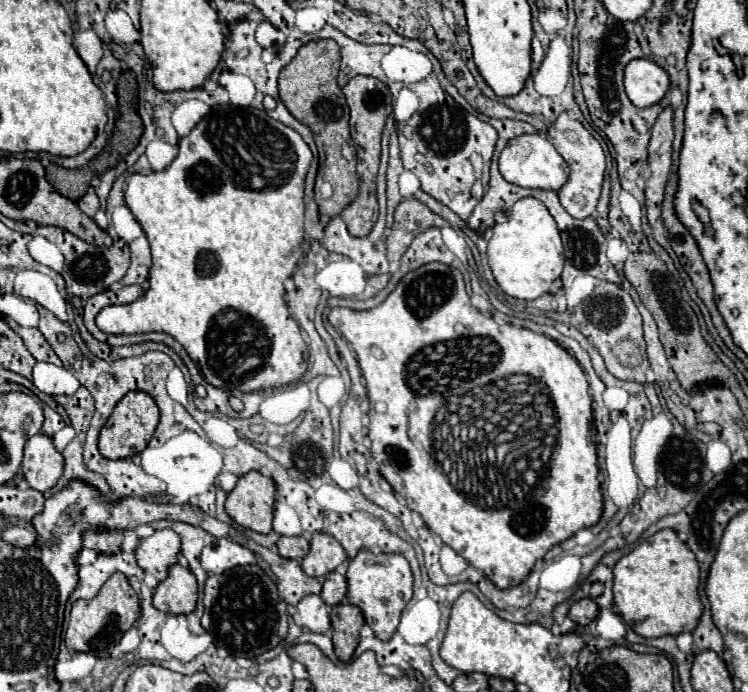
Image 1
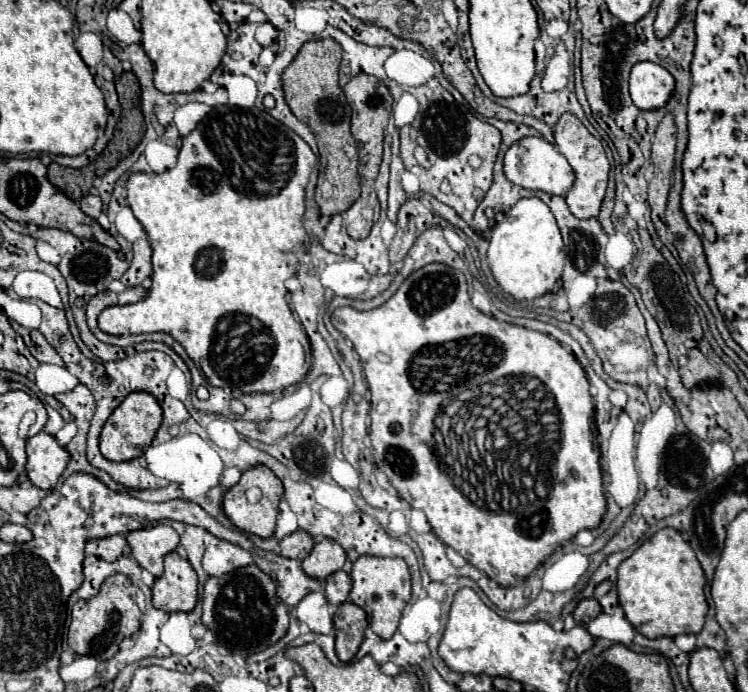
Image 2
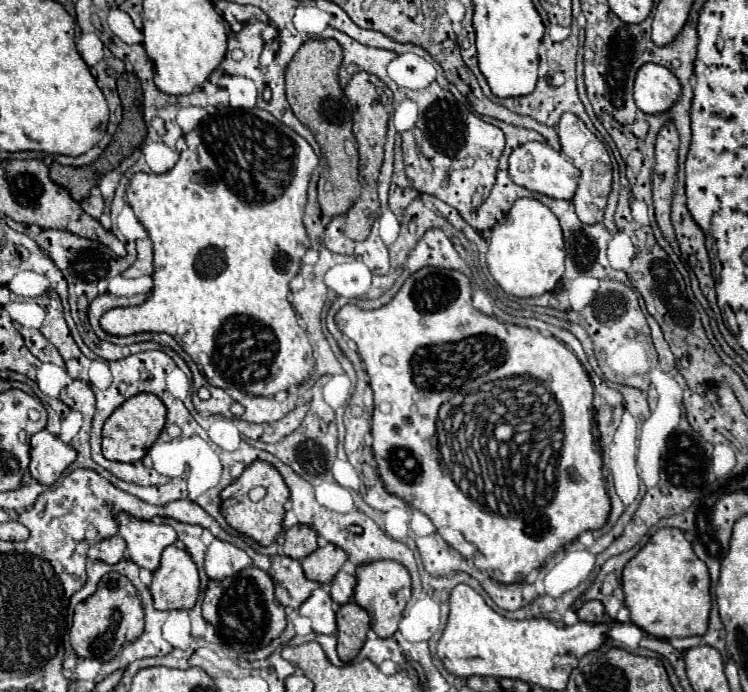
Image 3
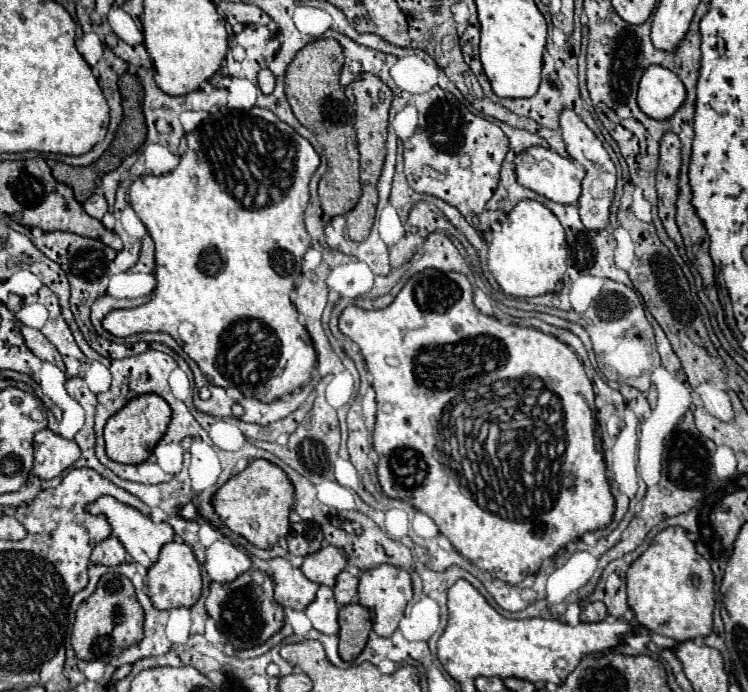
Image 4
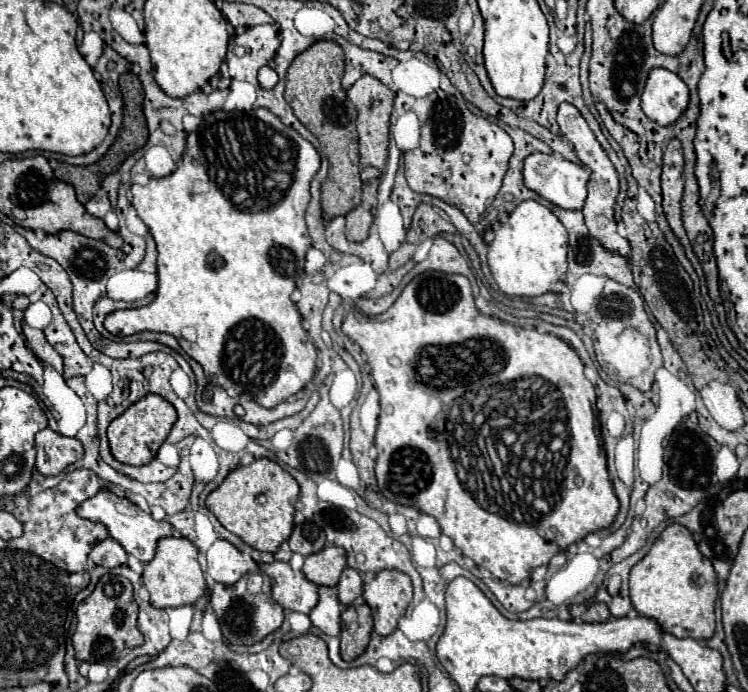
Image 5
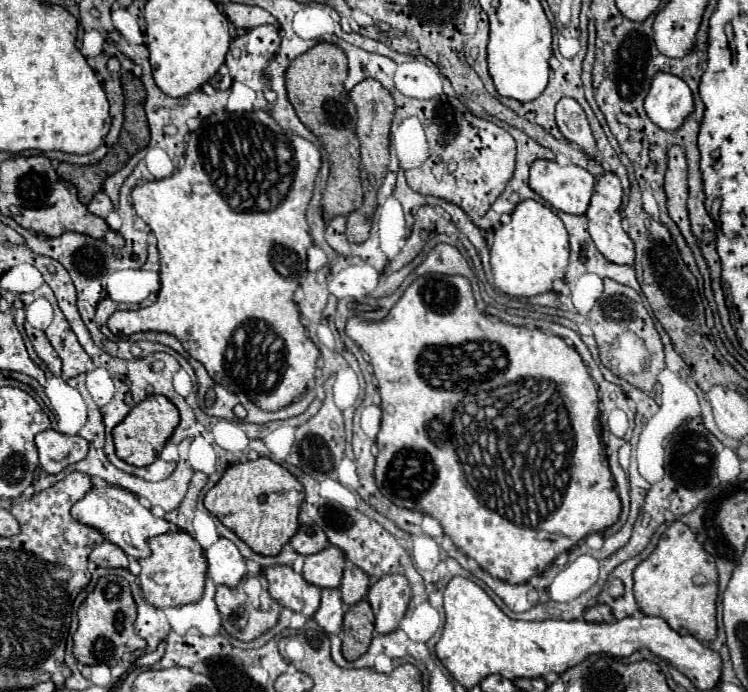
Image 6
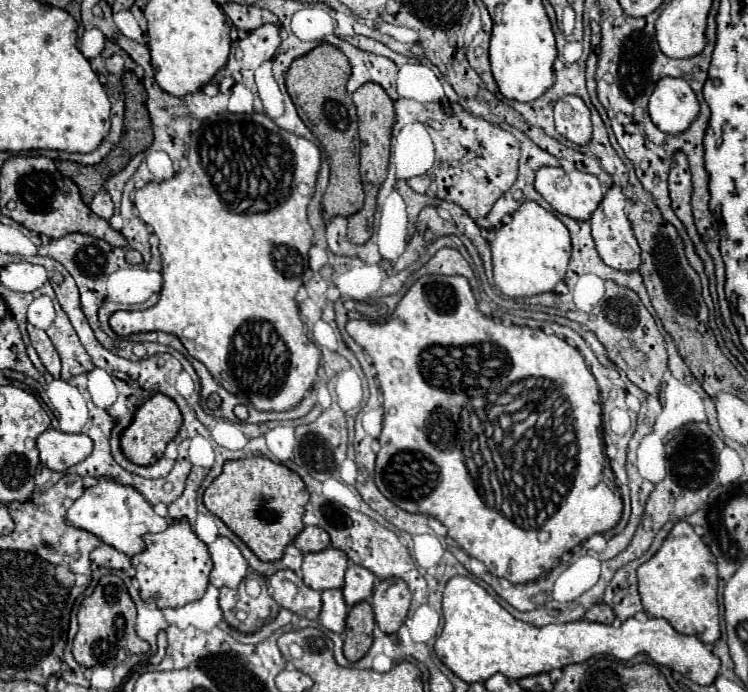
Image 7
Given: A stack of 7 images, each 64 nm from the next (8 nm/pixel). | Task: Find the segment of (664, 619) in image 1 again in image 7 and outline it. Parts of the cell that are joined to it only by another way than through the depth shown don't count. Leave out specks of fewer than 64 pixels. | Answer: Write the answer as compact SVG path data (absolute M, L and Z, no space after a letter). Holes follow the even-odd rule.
M688 522L674 524L660 550L638 568L638 592L644 612L654 618L664 618L680 634L692 634L704 644L714 644L720 638L718 620L718 572L716 558L704 546L702 538Z

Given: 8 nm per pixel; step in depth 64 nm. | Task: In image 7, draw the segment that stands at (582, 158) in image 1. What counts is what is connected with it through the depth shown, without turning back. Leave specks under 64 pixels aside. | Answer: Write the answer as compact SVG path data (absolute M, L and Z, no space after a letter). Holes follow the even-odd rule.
M564 96L554 106L556 130L578 146L586 146L592 140L590 110L578 96ZM612 184L606 190L604 198L600 200L598 208L590 216L592 238L596 242L596 250L598 250L600 258L608 266L612 266L616 270L638 270L638 266L640 266L640 248L638 248L638 242L632 234L632 228L630 228L630 222L624 214L624 208L626 208L626 196L624 196L624 192L618 184Z

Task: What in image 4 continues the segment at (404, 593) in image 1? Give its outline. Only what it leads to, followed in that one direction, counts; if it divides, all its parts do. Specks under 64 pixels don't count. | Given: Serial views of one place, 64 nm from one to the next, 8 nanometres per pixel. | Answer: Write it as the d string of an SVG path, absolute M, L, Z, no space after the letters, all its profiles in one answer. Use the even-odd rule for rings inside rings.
M380 564L376 568L364 570L358 580L358 598L360 604L372 612L372 628L378 636L392 636L398 628L398 622L404 614L406 604L412 598L412 580L410 574L392 564Z

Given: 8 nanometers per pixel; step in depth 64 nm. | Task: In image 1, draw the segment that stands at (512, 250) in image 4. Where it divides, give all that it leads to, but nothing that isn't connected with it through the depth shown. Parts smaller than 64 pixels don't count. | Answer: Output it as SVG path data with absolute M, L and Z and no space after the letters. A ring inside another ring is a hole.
M522 198L512 206L508 220L496 224L492 230L488 262L498 286L518 300L536 300L550 292L550 284L560 278L564 268L564 246L558 226L546 206L538 198Z

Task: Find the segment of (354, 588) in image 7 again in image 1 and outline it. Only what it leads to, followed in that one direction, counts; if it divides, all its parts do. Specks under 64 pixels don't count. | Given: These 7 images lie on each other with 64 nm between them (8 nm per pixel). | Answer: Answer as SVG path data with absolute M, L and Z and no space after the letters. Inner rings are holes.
M330 572L324 582L322 582L322 592L320 598L328 604L328 606L336 606L344 600L346 596L346 578L338 572Z

